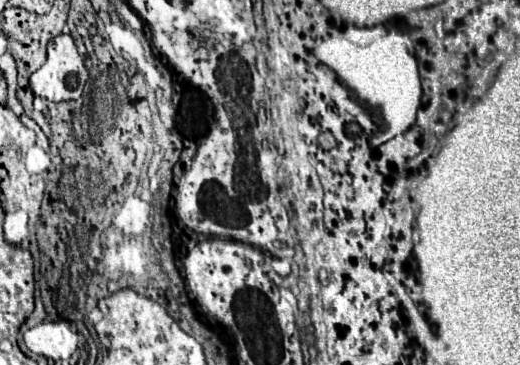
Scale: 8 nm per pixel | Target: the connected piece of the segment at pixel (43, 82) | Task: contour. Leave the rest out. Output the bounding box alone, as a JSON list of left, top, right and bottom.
[29,35,89,103]

